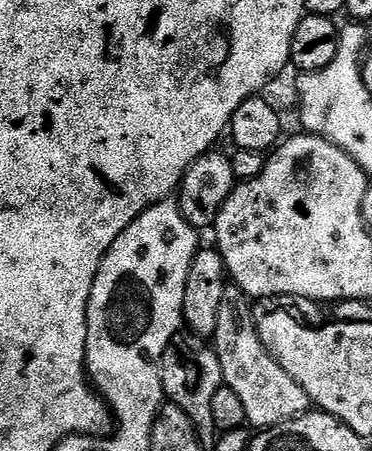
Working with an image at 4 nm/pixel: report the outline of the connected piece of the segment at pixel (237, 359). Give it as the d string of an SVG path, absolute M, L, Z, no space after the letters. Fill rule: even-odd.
M235 284L226 288L226 296L222 296L222 308L218 312L218 328L211 336L218 360L222 360L222 376L224 385L234 388L235 394L242 399L248 417L247 425L257 431L269 430L297 418L299 414L307 414L310 403L306 392L274 356L262 344L256 327L256 315L253 303L248 295Z

